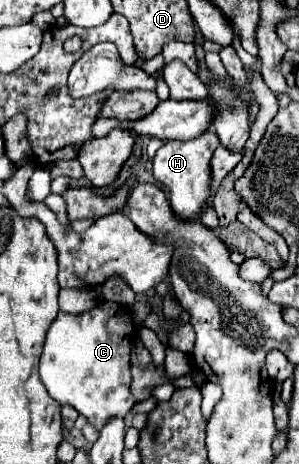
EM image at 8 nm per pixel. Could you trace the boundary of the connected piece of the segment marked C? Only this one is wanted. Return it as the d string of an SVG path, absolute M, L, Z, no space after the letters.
M101 302L101 304L97 304L95 308L91 308L91 310L87 310L87 312L83 312L81 316L77 316L77 314L67 314L67 312L63 312L63 310L59 310L59 314L57 314L57 318L53 320L53 324L51 324L51 328L47 330L47 338L45 338L45 344L43 344L43 354L41 354L41 360L39 360L39 376L41 376L41 382L45 384L45 388L47 388L47 392L61 404L61 406L73 406L79 414L83 414L87 420L89 420L89 424L93 424L97 430L101 430L103 428L103 424L107 422L107 418L111 418L111 416L123 416L123 408L131 408L133 404L135 404L135 400L133 400L133 396L131 396L131 392L129 392L129 384L131 384L131 346L133 346L133 336L135 336L135 322L133 322L133 316L129 314L129 312L125 312L125 310L121 310L117 304L113 304L113 302Z

